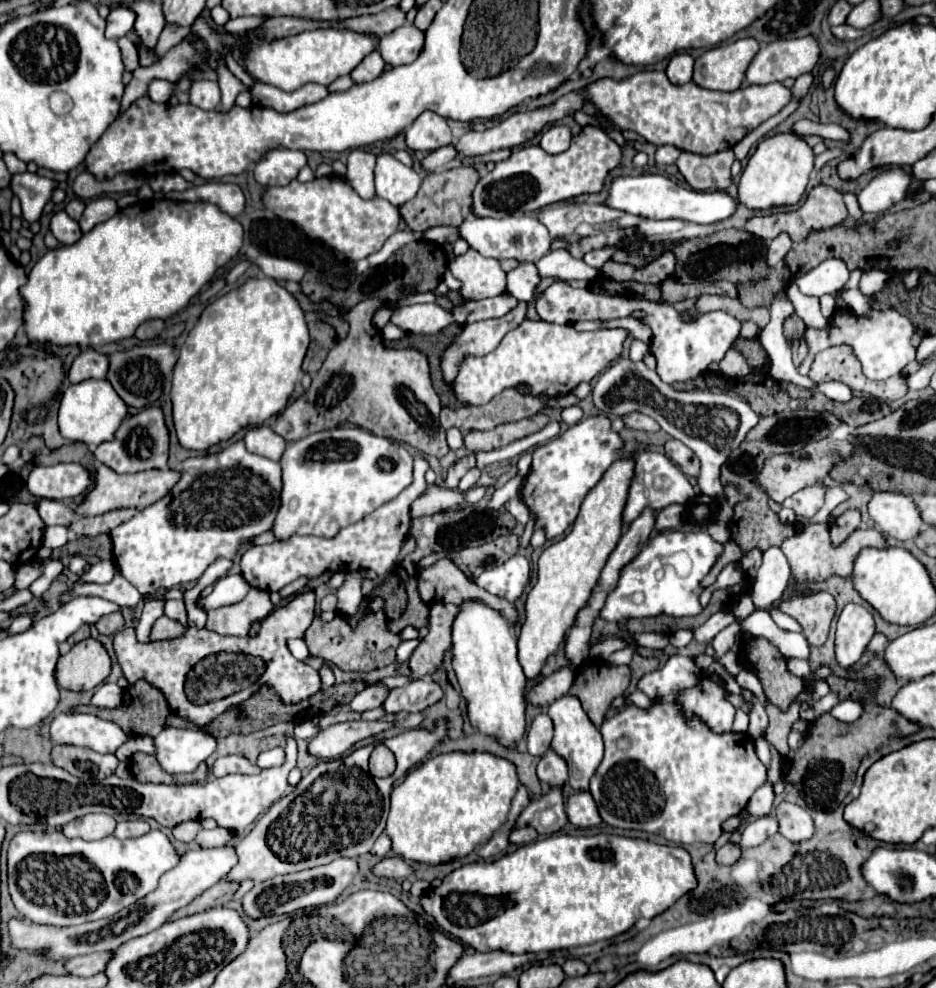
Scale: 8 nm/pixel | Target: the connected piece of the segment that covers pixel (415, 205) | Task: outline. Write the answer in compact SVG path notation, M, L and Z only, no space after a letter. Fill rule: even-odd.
M456 167L442 173L428 173L414 199L400 207L402 219L412 231L426 231L436 225L460 225L472 207L472 187L476 187L478 173L474 167Z

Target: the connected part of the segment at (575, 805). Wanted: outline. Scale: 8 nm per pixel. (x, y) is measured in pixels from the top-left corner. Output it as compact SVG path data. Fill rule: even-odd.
M588 791L574 793L572 797L568 797L566 813L568 813L568 821L576 827L594 827L602 821L598 807Z

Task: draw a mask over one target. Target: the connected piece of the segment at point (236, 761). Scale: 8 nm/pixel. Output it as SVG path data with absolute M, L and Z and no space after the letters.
M226 755L216 759L212 773L214 777L224 777L230 773L258 773L258 767L242 755Z

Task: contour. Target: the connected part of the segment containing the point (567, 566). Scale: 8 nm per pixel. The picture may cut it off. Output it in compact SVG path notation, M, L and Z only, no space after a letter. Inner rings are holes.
M634 457L616 459L602 479L590 489L580 505L580 513L572 525L572 531L554 541L538 559L538 581L528 593L526 617L522 621L518 637L518 663L526 679L540 675L544 663L564 643L566 633L576 621L580 609L590 601L592 589L598 585L600 571L604 569L610 553L616 549L622 537L622 513L628 499L628 487L634 477Z

